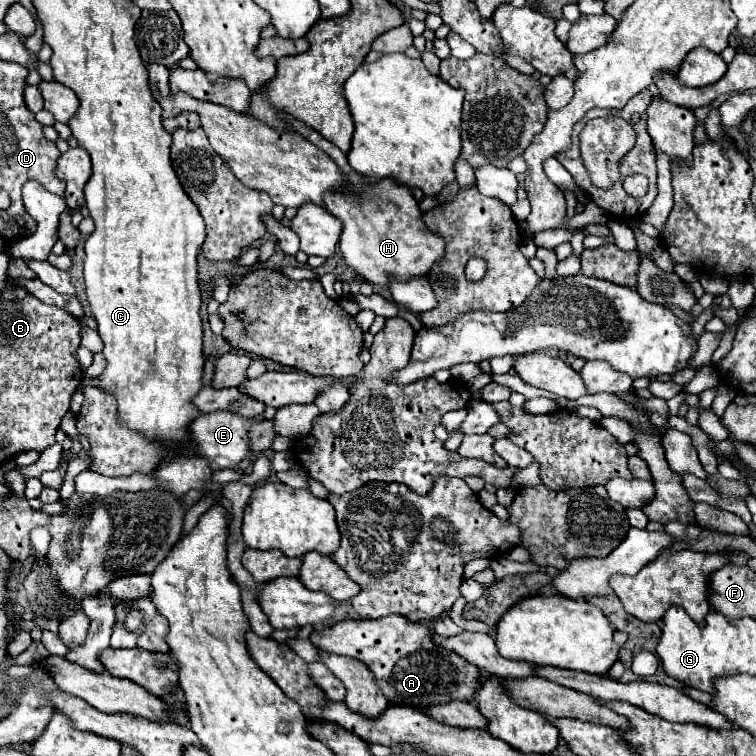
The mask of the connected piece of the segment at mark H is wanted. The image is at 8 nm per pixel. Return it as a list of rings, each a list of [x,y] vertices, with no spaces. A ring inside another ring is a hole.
[[[291,121],[291,127],[299,135],[309,139],[313,145],[323,149],[345,173],[351,173],[349,179],[355,181],[353,195],[325,195],[325,209],[343,223],[339,249],[347,265],[351,265],[365,281],[385,291],[389,289],[391,279],[411,281],[415,277],[427,277],[431,267],[445,255],[445,239],[427,229],[427,225],[421,219],[419,203],[415,201],[411,189],[407,185],[395,183],[395,179],[391,177],[373,185],[365,183],[355,171],[351,171],[347,155],[339,147],[323,139],[317,131],[303,125],[301,121]]]

